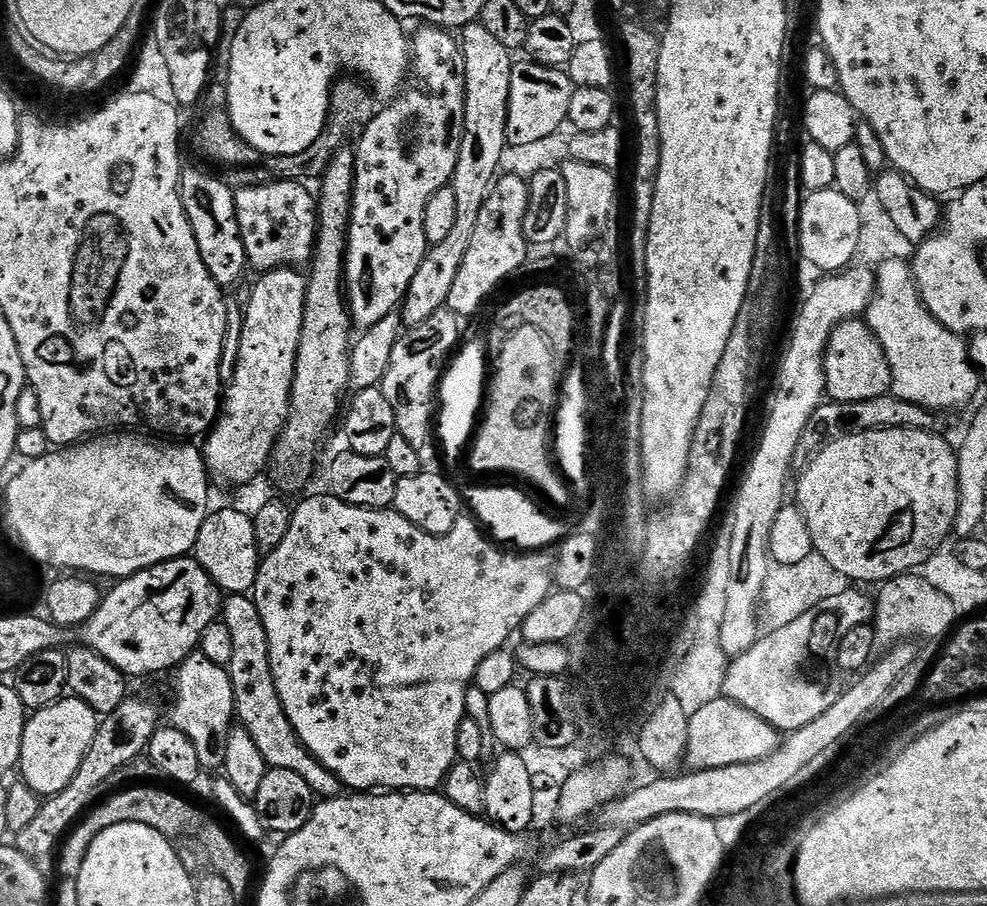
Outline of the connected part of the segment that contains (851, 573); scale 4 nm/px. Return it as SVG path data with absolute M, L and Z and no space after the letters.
M876 428L872 432L861 432L859 430L849 431L847 434L837 435L835 438L823 445L807 461L808 469L800 476L800 481L795 481L794 497L795 503L802 510L810 526L810 532L814 538L814 549L834 566L834 570L841 576L852 580L865 580L868 584L880 586L887 580L904 573L911 573L925 564L932 555L941 547L940 544L949 535L953 535L956 526L956 515L958 514L958 462L956 461L957 449L952 448L936 432L926 430L914 430L913 428Z

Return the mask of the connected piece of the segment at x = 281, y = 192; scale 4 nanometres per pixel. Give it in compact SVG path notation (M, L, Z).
M273 178L268 184L237 187L236 217L248 263L257 273L285 266L307 265L316 250L318 200L307 183L299 179Z

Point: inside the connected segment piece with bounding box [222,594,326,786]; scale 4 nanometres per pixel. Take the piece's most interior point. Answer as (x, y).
(259, 706)

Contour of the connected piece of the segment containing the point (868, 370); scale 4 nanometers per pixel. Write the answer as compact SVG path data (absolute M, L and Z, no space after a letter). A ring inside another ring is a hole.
M857 318L840 324L832 332L824 355L827 395L837 404L857 404L870 398L889 395L892 371L878 338L868 329L863 319Z

